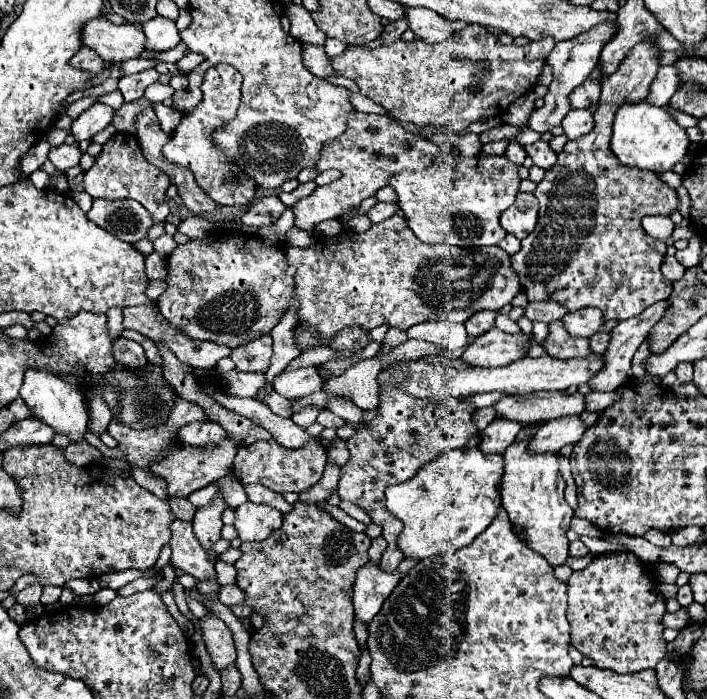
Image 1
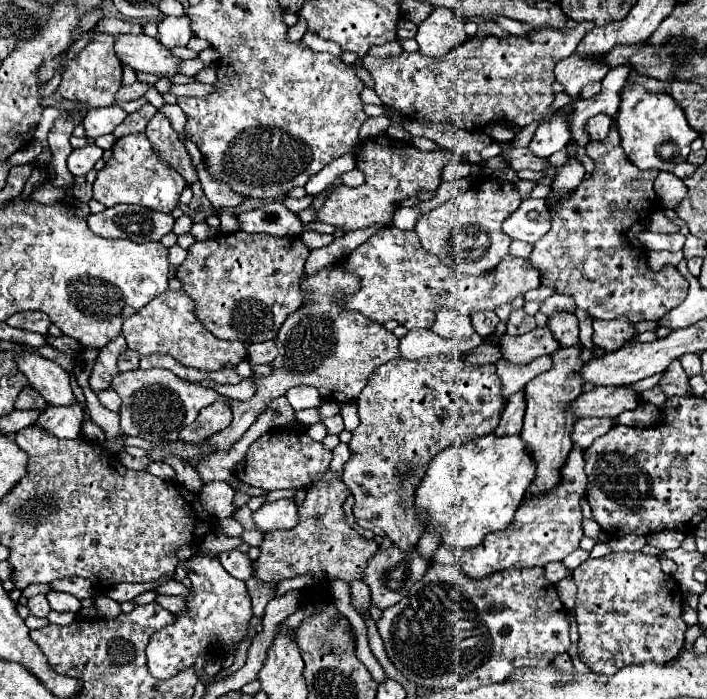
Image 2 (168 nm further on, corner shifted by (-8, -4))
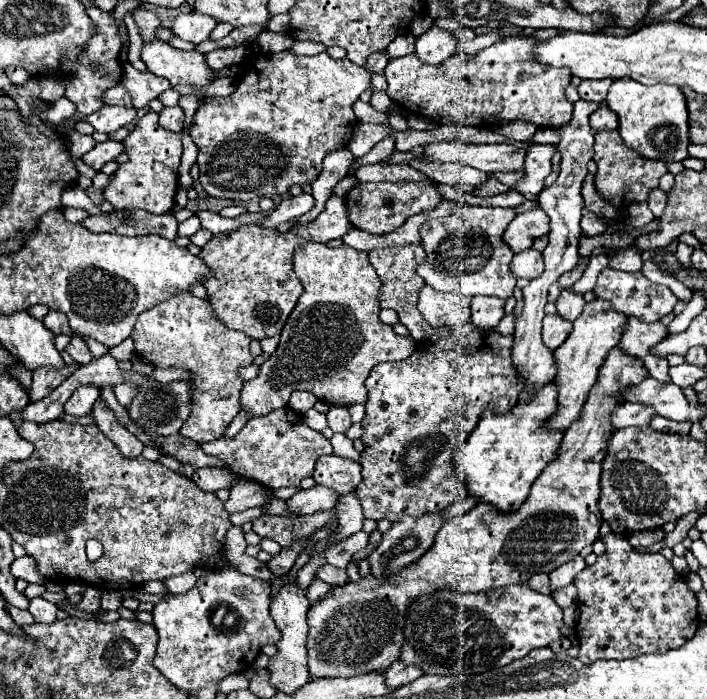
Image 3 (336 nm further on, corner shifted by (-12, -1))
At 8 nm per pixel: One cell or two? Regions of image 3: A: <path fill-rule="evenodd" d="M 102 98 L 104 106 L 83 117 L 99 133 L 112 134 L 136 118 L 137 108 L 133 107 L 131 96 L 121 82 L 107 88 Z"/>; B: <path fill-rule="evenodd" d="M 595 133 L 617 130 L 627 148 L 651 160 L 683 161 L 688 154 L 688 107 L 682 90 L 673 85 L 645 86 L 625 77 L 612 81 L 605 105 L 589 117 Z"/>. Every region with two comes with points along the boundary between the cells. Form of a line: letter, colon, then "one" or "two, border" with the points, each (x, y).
A: two, border (104, 105), (115, 104), (132, 107)
B: two, border (605, 105), (615, 114), (617, 129)

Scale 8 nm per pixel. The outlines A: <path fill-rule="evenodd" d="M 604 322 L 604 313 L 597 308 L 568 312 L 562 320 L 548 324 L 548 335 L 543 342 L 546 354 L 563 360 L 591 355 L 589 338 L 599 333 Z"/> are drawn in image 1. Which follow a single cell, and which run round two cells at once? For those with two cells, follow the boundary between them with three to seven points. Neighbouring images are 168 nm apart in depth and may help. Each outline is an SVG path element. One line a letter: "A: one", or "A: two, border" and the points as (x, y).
A: two, border (562, 320), (564, 328), (570, 334), (588, 338)

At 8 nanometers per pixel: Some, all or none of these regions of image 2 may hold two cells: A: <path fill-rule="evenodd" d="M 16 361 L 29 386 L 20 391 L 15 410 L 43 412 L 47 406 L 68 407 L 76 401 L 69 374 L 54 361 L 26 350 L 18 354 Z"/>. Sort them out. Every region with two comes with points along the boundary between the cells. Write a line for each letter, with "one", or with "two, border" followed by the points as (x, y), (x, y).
A: two, border (28, 386), (39, 395), (47, 405)

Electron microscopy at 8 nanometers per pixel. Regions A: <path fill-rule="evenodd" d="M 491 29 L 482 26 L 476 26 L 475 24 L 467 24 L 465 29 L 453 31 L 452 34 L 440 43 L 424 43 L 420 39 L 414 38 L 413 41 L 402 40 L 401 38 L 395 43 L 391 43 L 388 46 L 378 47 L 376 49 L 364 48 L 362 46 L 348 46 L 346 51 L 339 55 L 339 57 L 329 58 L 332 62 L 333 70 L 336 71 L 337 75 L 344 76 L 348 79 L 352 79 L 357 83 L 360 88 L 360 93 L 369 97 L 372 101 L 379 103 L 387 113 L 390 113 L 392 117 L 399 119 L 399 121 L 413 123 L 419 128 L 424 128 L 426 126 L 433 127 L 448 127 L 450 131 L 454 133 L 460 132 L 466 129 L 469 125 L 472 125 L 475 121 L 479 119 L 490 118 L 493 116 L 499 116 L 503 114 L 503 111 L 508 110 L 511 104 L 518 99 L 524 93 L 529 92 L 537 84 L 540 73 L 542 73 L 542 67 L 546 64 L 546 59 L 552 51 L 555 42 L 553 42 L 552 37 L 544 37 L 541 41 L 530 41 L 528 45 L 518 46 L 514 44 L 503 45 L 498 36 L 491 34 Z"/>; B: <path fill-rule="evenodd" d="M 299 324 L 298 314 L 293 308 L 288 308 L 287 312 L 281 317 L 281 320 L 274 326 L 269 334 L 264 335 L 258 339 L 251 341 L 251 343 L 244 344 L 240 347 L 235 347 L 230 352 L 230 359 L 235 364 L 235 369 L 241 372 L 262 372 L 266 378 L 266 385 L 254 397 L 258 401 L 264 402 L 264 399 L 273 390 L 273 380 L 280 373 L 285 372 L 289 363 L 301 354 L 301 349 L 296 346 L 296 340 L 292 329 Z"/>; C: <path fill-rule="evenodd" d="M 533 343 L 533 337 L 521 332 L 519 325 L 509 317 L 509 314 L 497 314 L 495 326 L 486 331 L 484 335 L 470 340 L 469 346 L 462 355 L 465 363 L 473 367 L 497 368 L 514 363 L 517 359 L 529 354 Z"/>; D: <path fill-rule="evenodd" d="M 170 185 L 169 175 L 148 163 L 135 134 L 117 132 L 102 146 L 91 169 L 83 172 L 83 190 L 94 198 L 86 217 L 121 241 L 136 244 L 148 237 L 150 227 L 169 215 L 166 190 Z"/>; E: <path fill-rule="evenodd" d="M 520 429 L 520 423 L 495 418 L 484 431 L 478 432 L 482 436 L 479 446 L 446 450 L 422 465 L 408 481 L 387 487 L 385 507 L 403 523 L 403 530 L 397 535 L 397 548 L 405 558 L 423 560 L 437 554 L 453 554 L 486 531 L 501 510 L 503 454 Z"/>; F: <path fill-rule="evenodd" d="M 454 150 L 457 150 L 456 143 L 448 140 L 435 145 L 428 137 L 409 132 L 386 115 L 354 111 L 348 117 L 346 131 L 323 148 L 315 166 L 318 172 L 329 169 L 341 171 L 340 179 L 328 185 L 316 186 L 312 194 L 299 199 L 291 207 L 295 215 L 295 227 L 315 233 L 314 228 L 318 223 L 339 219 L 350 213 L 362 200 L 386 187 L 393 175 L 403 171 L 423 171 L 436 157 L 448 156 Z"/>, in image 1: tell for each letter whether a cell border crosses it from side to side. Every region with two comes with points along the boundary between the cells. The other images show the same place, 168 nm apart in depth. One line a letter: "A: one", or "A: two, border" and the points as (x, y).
A: one
B: two, border (269, 333), (272, 340), (272, 354), (263, 374)
C: two, border (494, 326), (508, 333), (520, 333)
D: two, border (94, 198), (132, 198), (137, 200), (148, 211), (155, 222)
E: two, border (477, 448), (485, 454), (502, 454)
F: one

